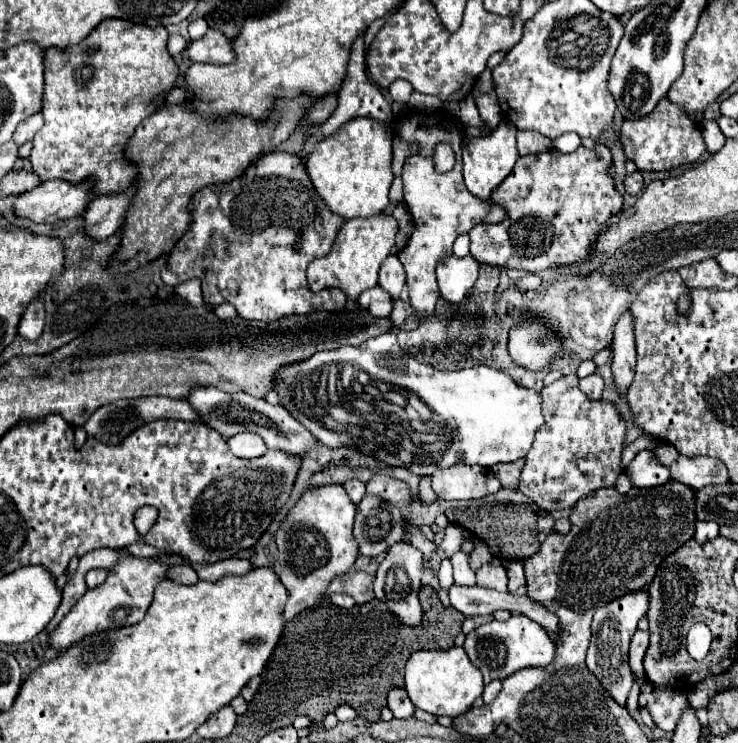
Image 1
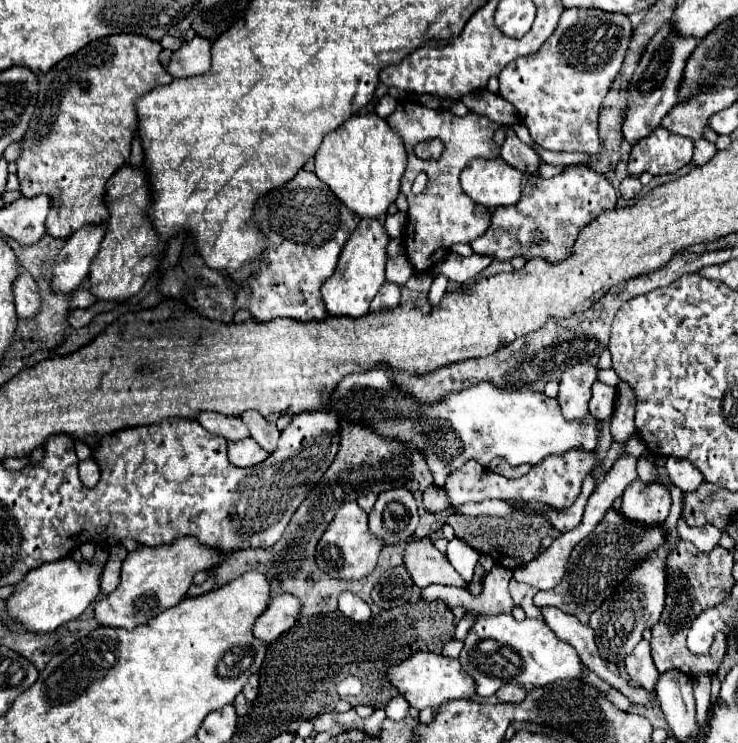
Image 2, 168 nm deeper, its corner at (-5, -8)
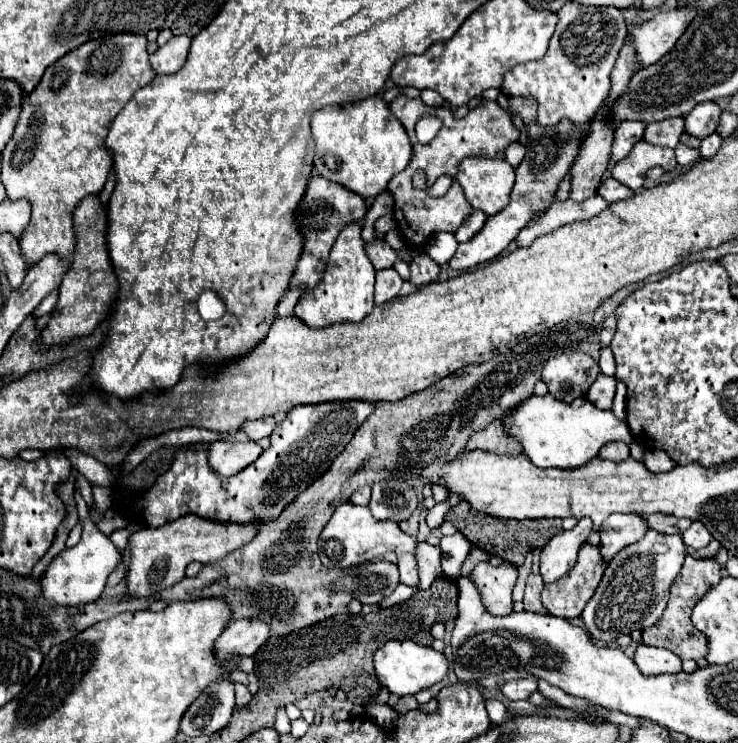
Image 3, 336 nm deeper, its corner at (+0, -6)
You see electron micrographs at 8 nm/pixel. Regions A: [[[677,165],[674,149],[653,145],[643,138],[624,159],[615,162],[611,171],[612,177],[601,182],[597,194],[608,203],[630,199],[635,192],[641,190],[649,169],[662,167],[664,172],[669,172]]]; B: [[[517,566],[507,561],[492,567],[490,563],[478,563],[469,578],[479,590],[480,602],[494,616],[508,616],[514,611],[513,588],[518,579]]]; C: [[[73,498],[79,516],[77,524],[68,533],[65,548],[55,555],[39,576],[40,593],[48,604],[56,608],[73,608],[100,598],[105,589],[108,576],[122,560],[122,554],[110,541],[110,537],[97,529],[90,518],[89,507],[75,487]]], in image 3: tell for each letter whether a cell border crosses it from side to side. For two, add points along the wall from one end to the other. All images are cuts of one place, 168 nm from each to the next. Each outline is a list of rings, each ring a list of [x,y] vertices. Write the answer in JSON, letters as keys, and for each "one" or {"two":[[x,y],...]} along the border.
{"A":{"two":[[611,178],[615,178],[635,191]]},"B":"one","C":{"two":[[79,518],[83,526],[79,541],[73,546],[65,548]]}}

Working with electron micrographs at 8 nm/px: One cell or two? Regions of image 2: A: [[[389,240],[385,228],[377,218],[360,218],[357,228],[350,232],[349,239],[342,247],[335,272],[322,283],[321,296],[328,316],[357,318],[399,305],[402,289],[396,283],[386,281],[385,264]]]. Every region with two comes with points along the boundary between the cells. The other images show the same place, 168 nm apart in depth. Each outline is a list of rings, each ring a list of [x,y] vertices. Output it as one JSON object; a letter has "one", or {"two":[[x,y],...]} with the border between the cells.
{"A":{"two":[[386,282],[370,300],[370,311]]}}

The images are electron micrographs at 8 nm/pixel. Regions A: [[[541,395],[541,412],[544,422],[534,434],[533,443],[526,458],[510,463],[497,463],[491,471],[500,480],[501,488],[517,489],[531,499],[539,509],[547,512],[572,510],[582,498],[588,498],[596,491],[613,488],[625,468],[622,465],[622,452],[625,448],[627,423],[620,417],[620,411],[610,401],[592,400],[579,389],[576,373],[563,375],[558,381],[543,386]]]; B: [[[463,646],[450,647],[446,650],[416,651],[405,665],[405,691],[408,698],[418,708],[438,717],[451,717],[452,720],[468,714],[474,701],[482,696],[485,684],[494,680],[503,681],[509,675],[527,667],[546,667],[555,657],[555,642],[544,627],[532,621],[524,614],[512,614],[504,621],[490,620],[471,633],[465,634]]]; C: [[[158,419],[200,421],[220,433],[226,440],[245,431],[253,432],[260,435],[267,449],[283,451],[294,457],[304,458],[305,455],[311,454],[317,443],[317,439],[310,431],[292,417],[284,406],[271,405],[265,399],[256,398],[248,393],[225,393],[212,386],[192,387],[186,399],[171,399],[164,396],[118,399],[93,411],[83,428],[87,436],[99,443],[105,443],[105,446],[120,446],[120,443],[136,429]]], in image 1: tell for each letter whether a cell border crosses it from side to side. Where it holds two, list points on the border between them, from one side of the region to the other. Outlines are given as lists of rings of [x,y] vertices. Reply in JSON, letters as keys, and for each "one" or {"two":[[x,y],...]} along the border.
{"A":{"two":[[525,458],[520,473],[517,488]]},"B":{"two":[[463,645],[469,660],[479,670],[485,683]]},"C":{"two":[[186,398],[188,405],[200,420]]}}

